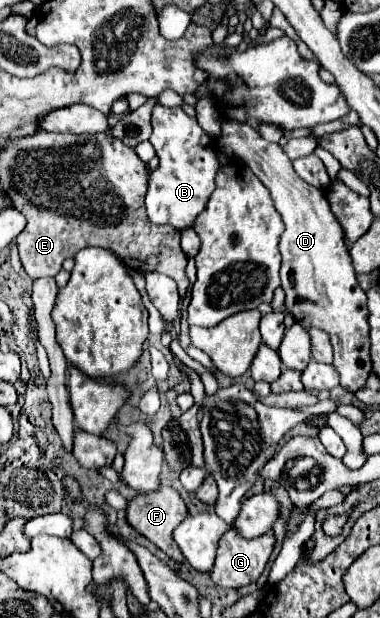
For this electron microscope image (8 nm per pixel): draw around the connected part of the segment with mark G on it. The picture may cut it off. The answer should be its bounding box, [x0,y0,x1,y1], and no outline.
[211,528,273,588]

